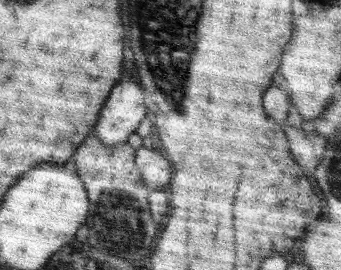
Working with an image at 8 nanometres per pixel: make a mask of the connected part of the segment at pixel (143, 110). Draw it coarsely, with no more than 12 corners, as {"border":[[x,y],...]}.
{"border":[[124,75],[95,125],[101,144],[126,142],[150,115],[140,81]]}

